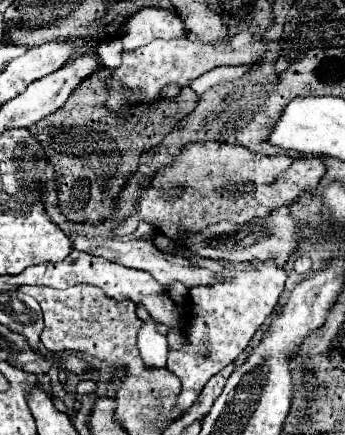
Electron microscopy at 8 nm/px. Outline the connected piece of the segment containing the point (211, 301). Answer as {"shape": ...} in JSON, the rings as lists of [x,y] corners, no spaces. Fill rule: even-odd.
{"shape":[[[273,258],[249,260],[247,270],[235,270],[229,260],[217,262],[223,264],[221,270],[223,282],[189,288],[191,316],[183,330],[185,340],[181,350],[169,352],[167,360],[167,370],[181,380],[181,392],[175,400],[175,406],[181,412],[187,412],[193,406],[193,402],[197,400],[199,392],[203,390],[203,386],[211,376],[215,376],[219,370],[231,364],[247,348],[253,334],[271,316],[285,288],[287,272]],[[205,350],[209,352],[207,356],[203,356]]]}

